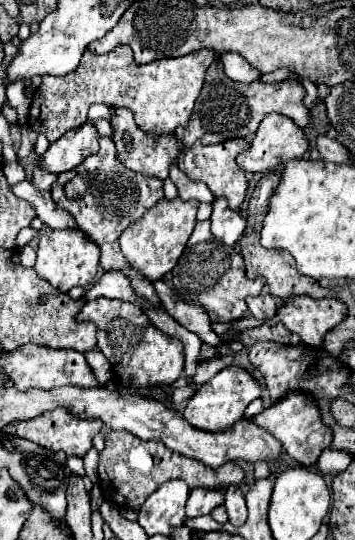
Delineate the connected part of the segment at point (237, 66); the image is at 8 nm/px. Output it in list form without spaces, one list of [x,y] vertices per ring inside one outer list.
[[[221,53],[219,59],[221,59],[223,67],[225,67],[227,77],[233,79],[233,81],[251,83],[251,81],[255,81],[255,79],[261,75],[261,73],[251,67],[239,53]]]

